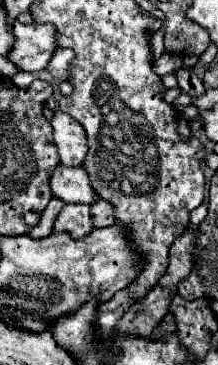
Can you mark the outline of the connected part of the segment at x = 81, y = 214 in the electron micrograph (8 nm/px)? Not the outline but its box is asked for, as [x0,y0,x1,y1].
[53,204,93,238]

